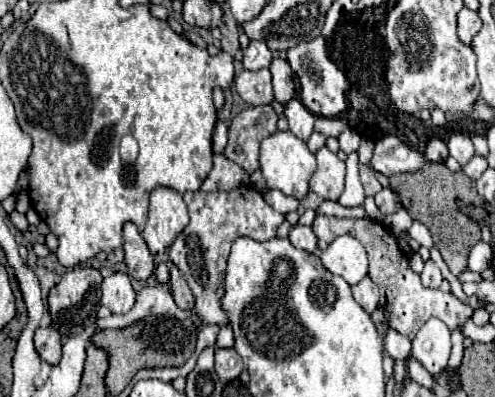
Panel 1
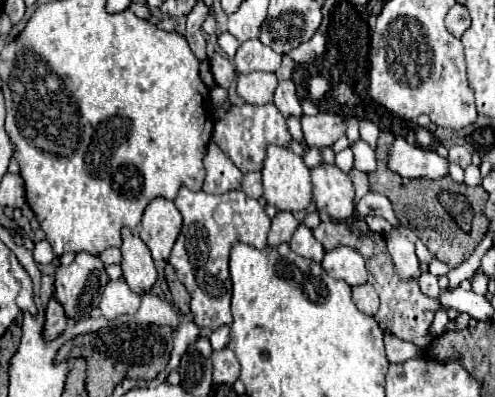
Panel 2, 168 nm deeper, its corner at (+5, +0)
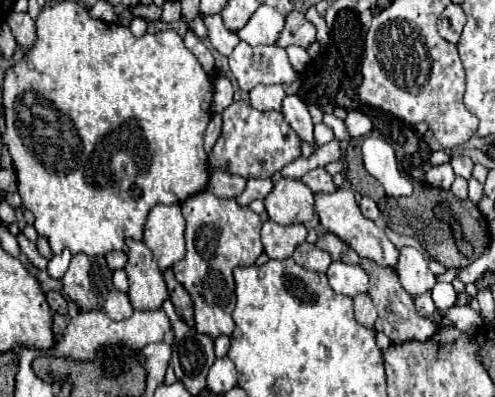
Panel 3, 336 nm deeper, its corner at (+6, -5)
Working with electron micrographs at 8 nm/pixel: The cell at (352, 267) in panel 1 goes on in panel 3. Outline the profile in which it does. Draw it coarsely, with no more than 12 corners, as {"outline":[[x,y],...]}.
{"outline":[[333,262],[327,278],[337,294],[365,294],[369,278],[355,264]]}

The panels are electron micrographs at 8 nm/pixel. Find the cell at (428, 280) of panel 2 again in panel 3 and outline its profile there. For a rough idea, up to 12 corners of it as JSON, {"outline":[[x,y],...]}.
{"outline":[[431,292],[415,298],[415,310],[425,318],[435,316]]}

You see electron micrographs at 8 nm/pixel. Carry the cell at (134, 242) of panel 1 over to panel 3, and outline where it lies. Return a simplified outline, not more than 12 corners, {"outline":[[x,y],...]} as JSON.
{"outline":[[129,246],[129,300],[135,310],[159,310],[169,298],[151,250]]}

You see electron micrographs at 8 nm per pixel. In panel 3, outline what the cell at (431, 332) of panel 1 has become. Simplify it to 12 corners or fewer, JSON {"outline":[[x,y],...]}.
{"outline":[[449,282],[433,286],[433,302],[439,312],[457,302],[457,292]]}

